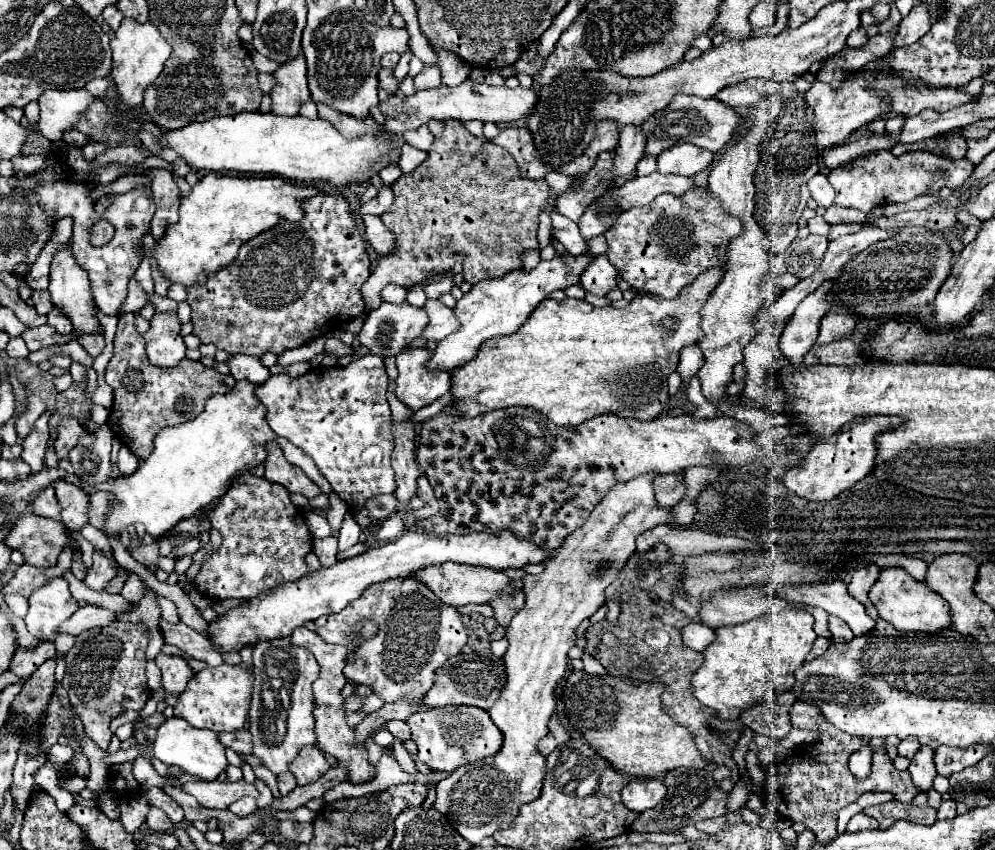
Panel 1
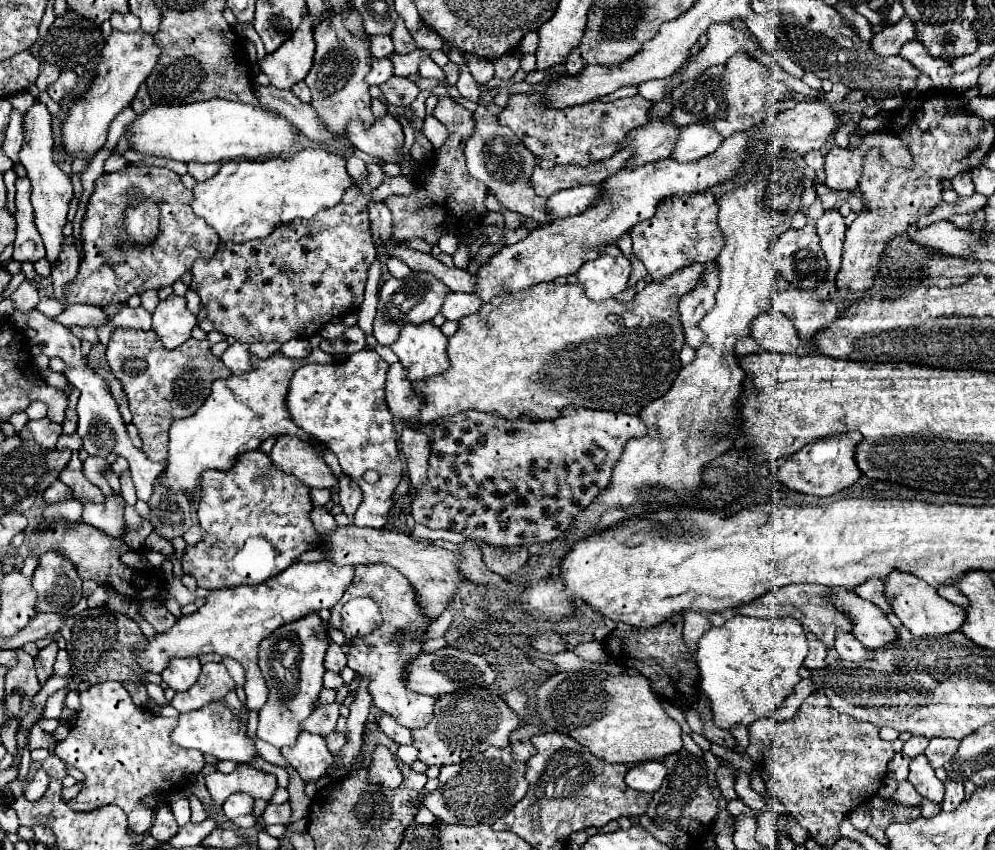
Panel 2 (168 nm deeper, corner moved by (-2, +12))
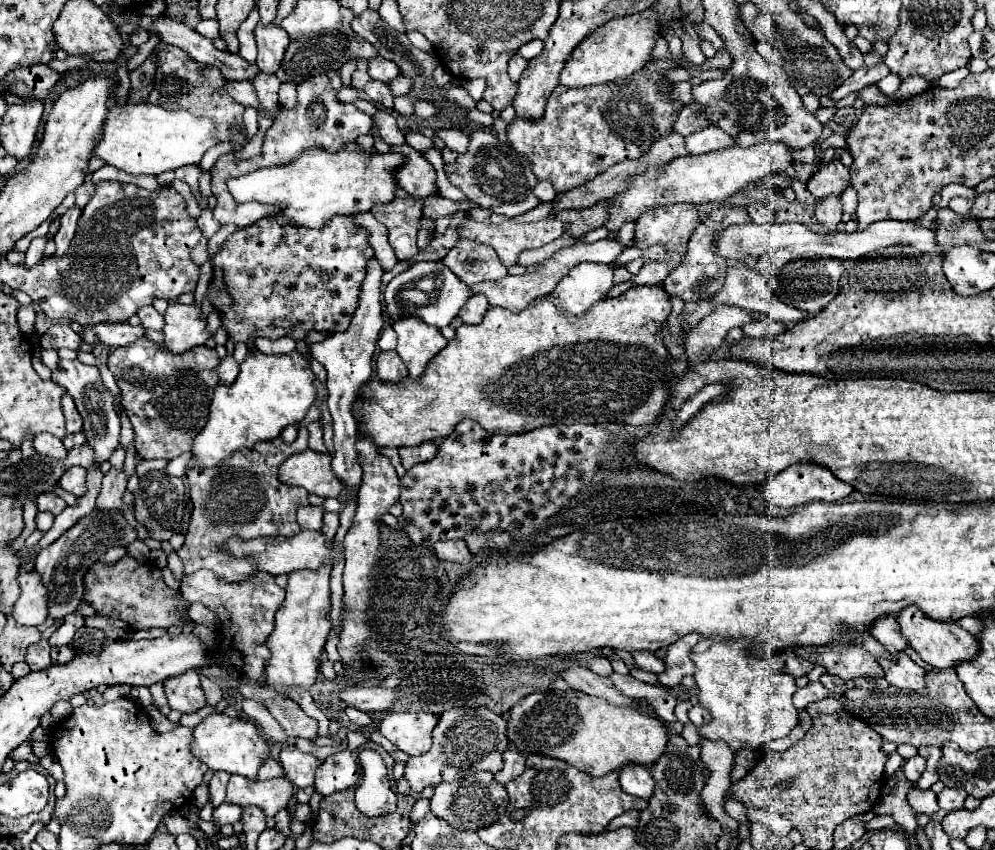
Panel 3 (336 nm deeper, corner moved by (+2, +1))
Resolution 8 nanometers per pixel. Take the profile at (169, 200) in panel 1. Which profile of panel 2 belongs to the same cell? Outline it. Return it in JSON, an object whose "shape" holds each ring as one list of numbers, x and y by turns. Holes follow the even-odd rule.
{"shape":[[123,167,115,173,103,173,95,181,95,191,89,199,83,219,81,239,85,245,85,259,79,275,67,287,69,303,87,303,107,307,111,303,125,303,131,295,141,295,147,289,173,285,185,271,191,269,195,259,209,259,219,243,219,237,207,223,191,211,189,203,193,191,185,189,179,175,167,167],[151,197,161,209,159,235,147,247,131,247,123,241,121,213,127,205]]}

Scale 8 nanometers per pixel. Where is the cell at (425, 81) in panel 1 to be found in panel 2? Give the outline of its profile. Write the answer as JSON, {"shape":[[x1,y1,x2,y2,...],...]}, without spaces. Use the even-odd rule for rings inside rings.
{"shape":[[415,49,413,53,407,53,407,55,395,53,395,55,391,55,389,59,393,61,393,71,395,71,395,75,399,75,399,77,409,77,409,75,417,73,419,61,421,61,423,57,427,57,427,53,421,51,421,49]]}

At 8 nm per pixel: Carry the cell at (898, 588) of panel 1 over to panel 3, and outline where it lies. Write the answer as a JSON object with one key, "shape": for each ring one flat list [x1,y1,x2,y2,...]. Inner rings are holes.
{"shape":[[915,606,905,608,899,616,899,626,903,636,909,640,909,646,933,668,955,668,959,662,971,662,975,656,979,656,979,640,971,636,967,630,963,630,959,624,951,622,933,622,931,618,923,616,923,612]]}

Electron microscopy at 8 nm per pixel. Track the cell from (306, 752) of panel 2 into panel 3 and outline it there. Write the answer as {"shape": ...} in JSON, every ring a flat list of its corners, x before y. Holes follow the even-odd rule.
{"shape":[[283,746,281,764,283,764,285,776,297,788,305,788,305,786,313,786,313,776,315,776,317,766,321,764,321,760,317,760,313,754,305,754,297,748]]}

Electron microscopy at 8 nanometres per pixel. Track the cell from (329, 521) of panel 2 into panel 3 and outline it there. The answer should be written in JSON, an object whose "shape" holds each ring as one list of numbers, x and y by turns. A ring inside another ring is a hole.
{"shape":[[303,506,299,508,299,514,297,514,297,522,303,530,319,530,323,526,323,512,325,508,323,506]]}

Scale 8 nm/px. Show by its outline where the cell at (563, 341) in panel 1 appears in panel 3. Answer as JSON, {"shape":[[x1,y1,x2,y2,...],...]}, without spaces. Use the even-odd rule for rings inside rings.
{"shape":[[657,286,629,288,617,298,597,302,581,316,559,308,559,302,551,294,531,302,519,314,489,308,481,324,461,324,455,330,455,338,427,364,423,378,411,380,407,376,399,386,379,380,365,382,359,398,367,398,367,402,363,402,363,410,359,410,359,414,363,414,363,426,359,426,359,418,355,418,357,430,363,430,379,448,401,448,417,446,425,440,439,442,465,418,479,422,493,434,519,434,553,424,653,424,663,412,673,378,667,364,667,348,657,332,669,312,671,302,665,290]]}

